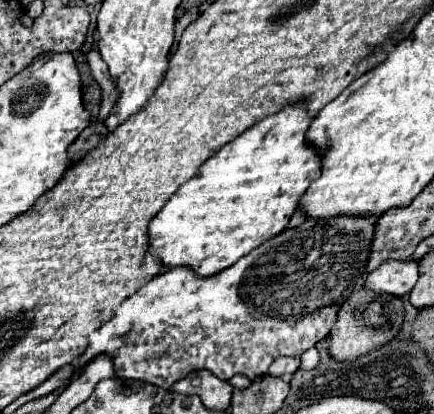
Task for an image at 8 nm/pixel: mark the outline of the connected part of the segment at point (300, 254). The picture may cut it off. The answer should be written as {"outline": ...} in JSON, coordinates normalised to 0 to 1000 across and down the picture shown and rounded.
{"outline":[[[765,524],[765,529],[728,529],[728,534],[705,529],[691,548],[650,558],[641,572],[627,572],[622,582],[613,582],[608,592],[590,597],[567,621],[558,621],[558,630],[548,630],[539,645],[516,650],[516,655],[498,659],[493,669],[456,669],[452,659],[442,659],[438,650],[424,650],[424,645],[387,650],[382,659],[355,669],[332,693],[323,693],[304,717],[295,717],[272,742],[267,766],[253,771],[244,785],[235,785],[235,795],[221,795],[207,809],[207,833],[203,833],[198,853],[189,853],[194,862],[180,862],[180,877],[171,877],[171,891],[175,891],[175,901],[189,896],[189,886],[198,886],[198,877],[207,877],[217,862],[240,853],[240,857],[249,857],[258,867],[267,911],[336,920],[336,925],[350,925],[350,930],[373,935],[373,940],[392,940],[406,920],[429,911],[438,896],[456,896],[456,891],[479,891],[498,911],[507,911],[512,920],[530,920],[535,906],[567,906],[571,915],[590,915],[599,906],[613,906],[618,886],[627,882],[631,867],[641,867],[650,857],[691,862],[705,843],[724,838],[733,824],[756,814],[756,804],[760,804],[760,795],[765,795],[765,785],[774,775],[774,756],[783,751],[788,732],[806,717],[811,703],[820,703],[825,679],[834,684],[834,669],[843,659],[843,630],[848,630],[848,616],[853,616],[853,587],[857,587],[857,572],[862,572],[862,539],[866,539],[862,524]]]}

